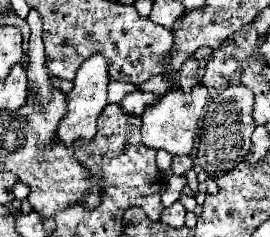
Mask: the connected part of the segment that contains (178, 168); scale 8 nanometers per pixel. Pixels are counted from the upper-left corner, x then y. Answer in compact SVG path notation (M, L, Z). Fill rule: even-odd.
M174 156L174 160L172 160L172 172L174 174L186 174L190 168L192 168L190 156Z

